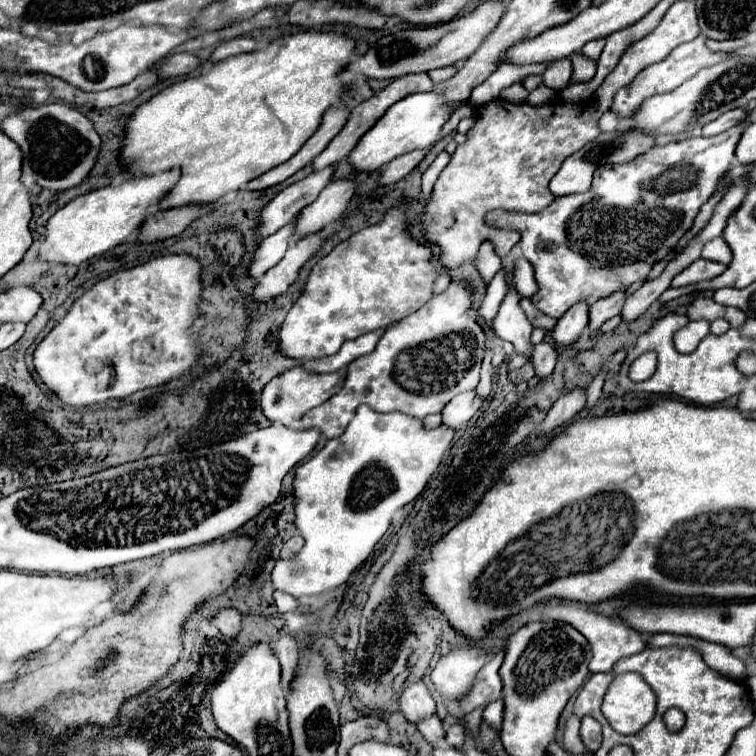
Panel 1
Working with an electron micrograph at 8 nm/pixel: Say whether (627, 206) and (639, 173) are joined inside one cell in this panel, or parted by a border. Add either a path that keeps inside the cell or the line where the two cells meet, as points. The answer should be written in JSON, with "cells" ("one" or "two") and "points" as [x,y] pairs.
{"cells":"one","points":[[627,189]]}

